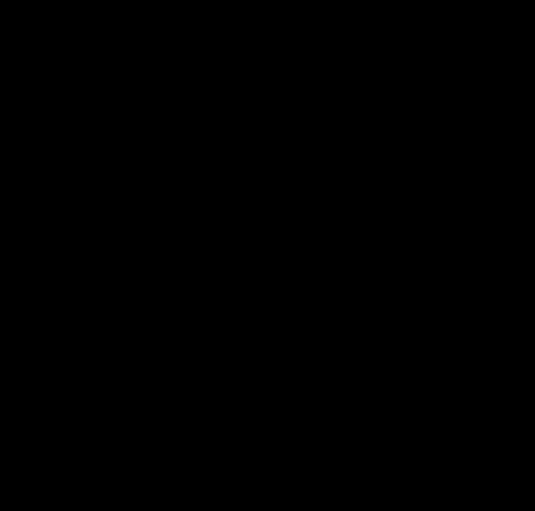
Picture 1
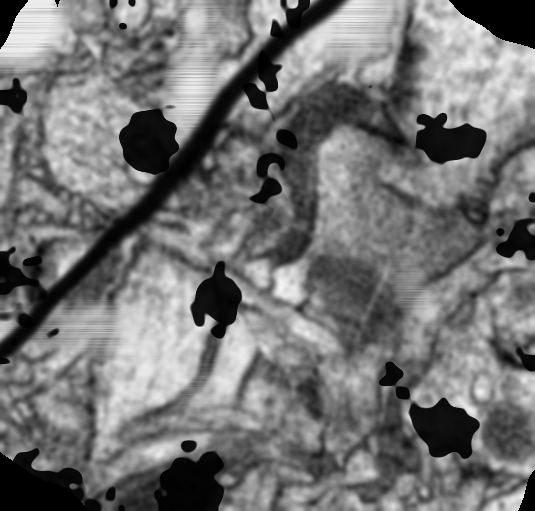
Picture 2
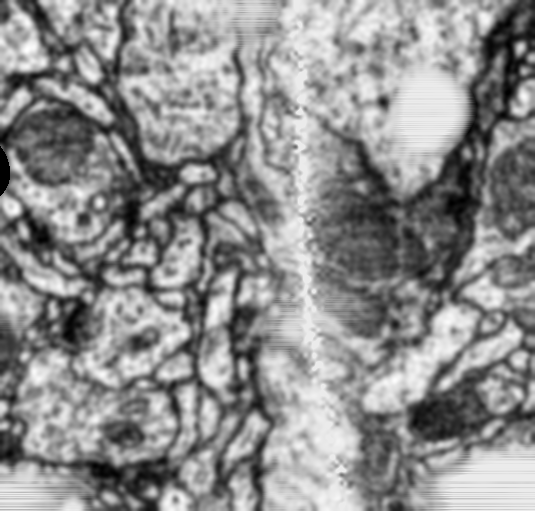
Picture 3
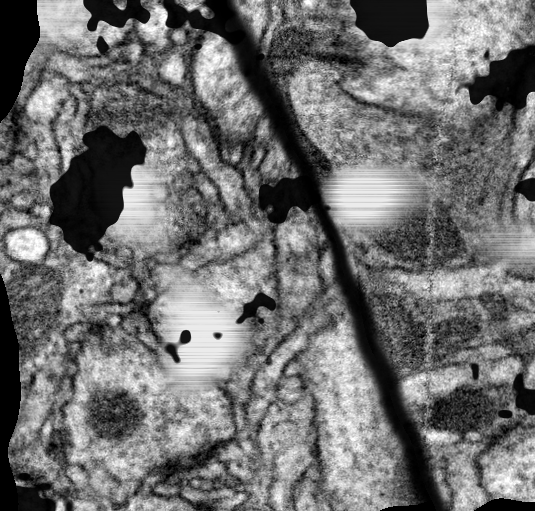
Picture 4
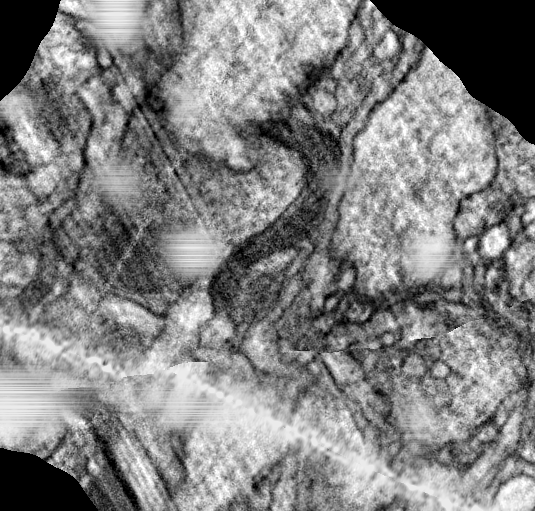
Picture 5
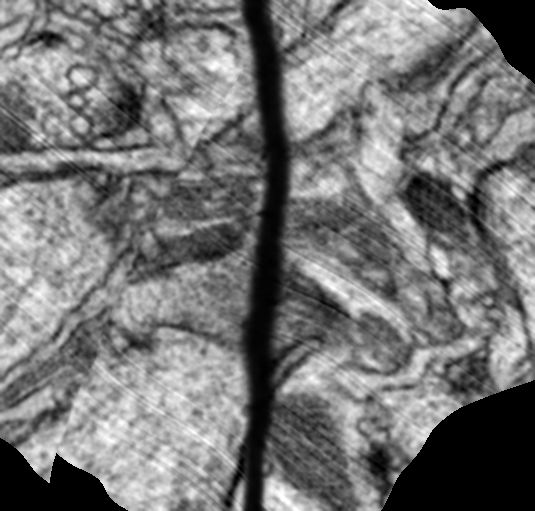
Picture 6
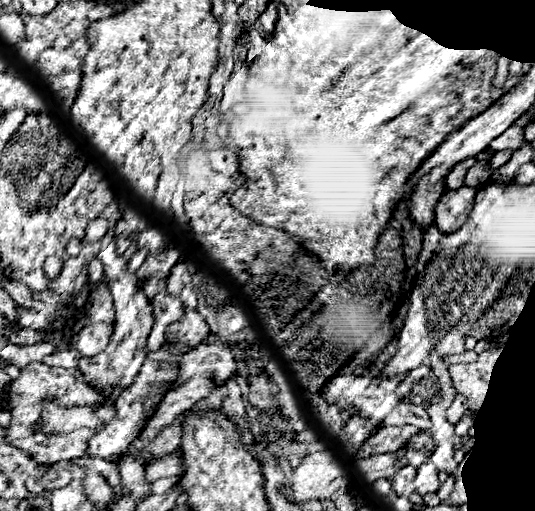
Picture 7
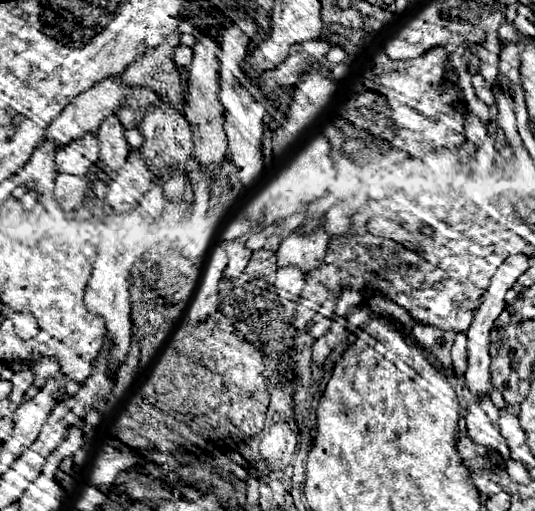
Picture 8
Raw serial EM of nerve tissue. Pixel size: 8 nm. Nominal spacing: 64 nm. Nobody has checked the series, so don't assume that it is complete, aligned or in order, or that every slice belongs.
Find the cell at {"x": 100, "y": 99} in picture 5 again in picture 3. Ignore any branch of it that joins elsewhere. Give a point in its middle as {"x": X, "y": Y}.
{"x": 525, "y": 96}

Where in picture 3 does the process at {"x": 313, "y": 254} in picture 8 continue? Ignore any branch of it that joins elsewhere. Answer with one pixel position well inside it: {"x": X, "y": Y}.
{"x": 146, "y": 252}

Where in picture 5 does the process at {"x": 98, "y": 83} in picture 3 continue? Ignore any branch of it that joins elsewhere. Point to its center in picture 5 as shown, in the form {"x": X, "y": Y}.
{"x": 493, "y": 243}

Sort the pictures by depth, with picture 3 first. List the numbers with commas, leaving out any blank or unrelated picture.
3, 7, 6, 4, 5, 2, 8

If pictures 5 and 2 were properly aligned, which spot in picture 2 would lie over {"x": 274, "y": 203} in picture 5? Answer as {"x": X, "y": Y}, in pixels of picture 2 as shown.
{"x": 329, "y": 168}

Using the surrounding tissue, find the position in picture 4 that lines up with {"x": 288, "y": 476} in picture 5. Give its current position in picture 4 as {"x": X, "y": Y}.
{"x": 274, "y": 364}

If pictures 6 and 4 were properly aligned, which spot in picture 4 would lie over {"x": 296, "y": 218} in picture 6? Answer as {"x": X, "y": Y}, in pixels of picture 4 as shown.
{"x": 390, "y": 310}

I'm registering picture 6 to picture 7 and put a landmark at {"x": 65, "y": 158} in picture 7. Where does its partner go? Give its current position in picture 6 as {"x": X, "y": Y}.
{"x": 9, "y": 126}

